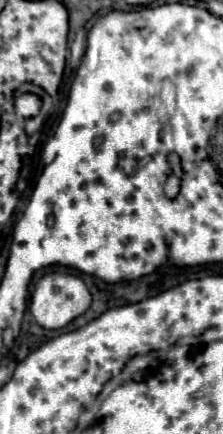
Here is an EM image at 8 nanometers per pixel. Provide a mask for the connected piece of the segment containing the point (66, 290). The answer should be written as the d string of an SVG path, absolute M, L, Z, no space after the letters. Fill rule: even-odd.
M46 273L38 279L32 297L30 297L30 313L36 319L38 325L44 329L62 329L72 319L82 315L90 307L92 295L86 287L86 283L72 273Z

